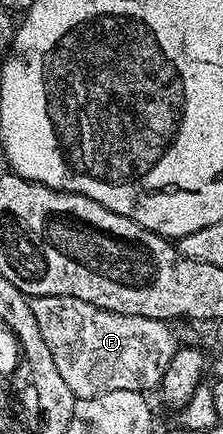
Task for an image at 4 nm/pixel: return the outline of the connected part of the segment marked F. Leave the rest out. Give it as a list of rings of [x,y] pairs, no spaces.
[[[45,295],[29,298],[28,304],[38,321],[42,341],[54,357],[62,381],[70,385],[77,399],[98,397],[118,389],[148,393],[159,388],[166,365],[178,350],[176,335],[163,319],[134,317],[90,305],[78,297]]]

